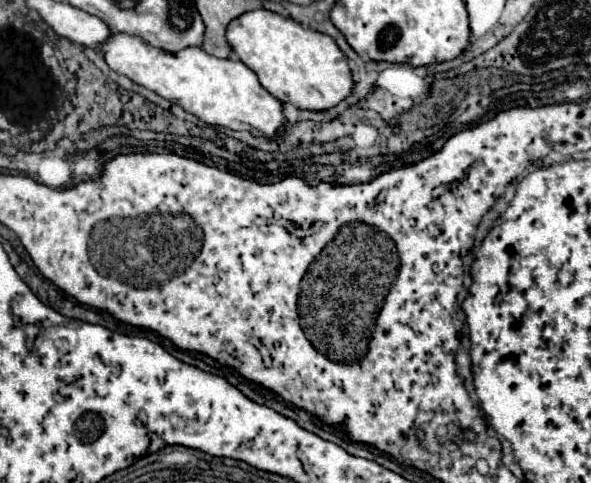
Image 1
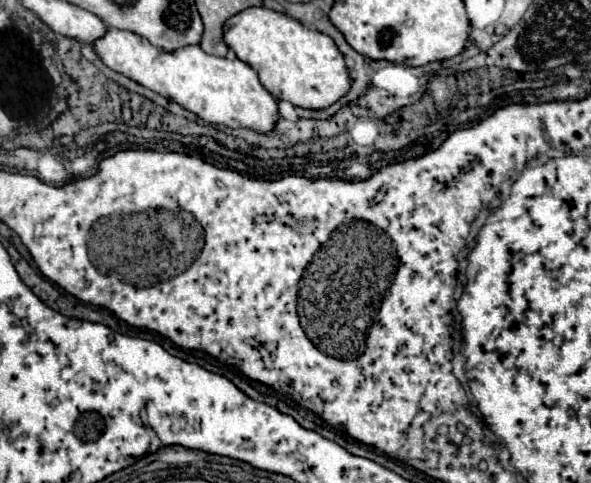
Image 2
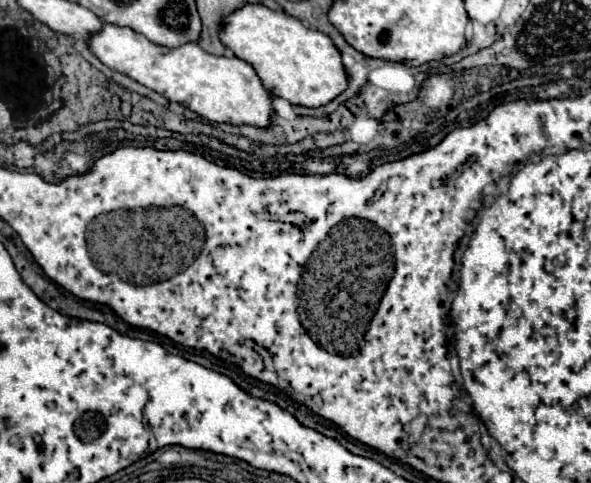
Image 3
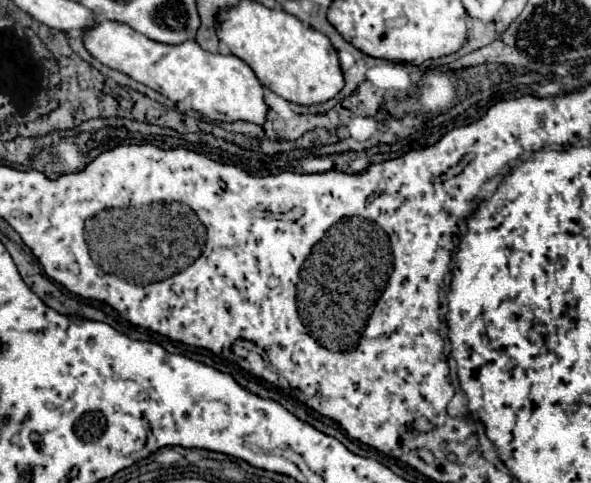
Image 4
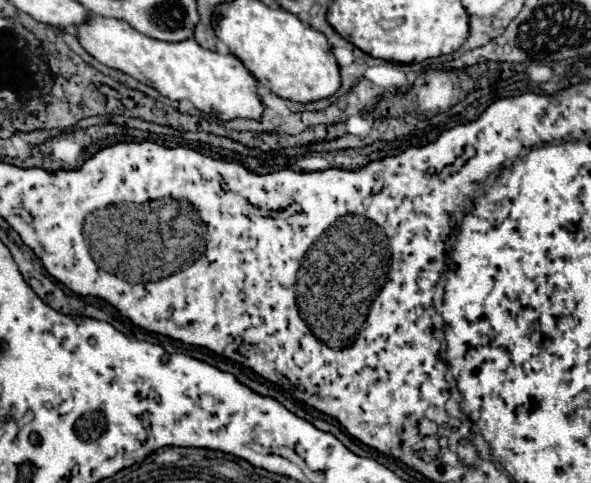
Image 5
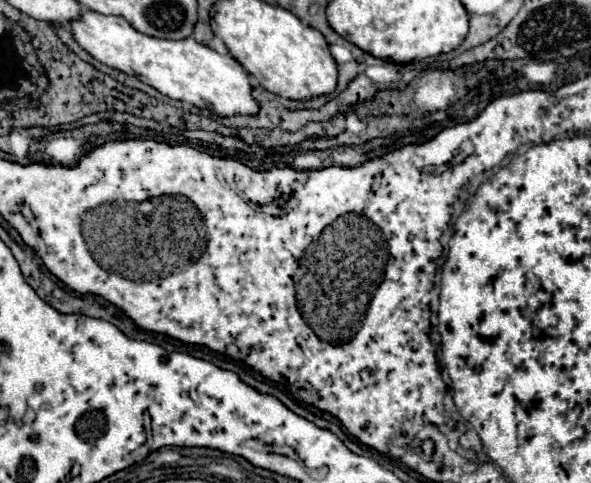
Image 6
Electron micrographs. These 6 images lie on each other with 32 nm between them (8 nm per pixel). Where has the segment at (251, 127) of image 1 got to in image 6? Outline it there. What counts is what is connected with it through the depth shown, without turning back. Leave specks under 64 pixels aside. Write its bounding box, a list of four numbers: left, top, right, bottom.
[70,12,260,116]

